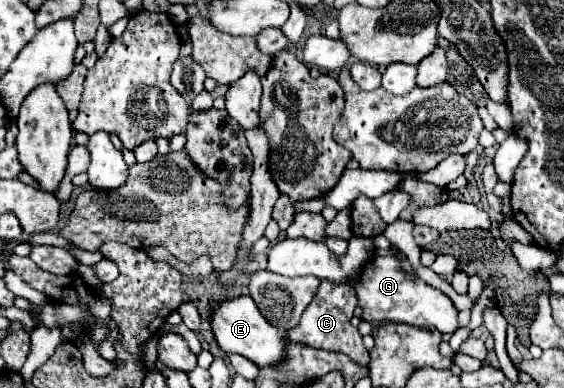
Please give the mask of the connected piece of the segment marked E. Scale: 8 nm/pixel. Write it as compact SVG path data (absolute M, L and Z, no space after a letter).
M237 297L237 299L227 299L221 303L215 303L213 307L213 333L219 343L219 347L225 353L237 353L247 357L249 361L257 363L257 367L273 367L285 361L285 349L287 343L283 341L281 333L277 327L273 327L257 309L255 301L247 297Z

